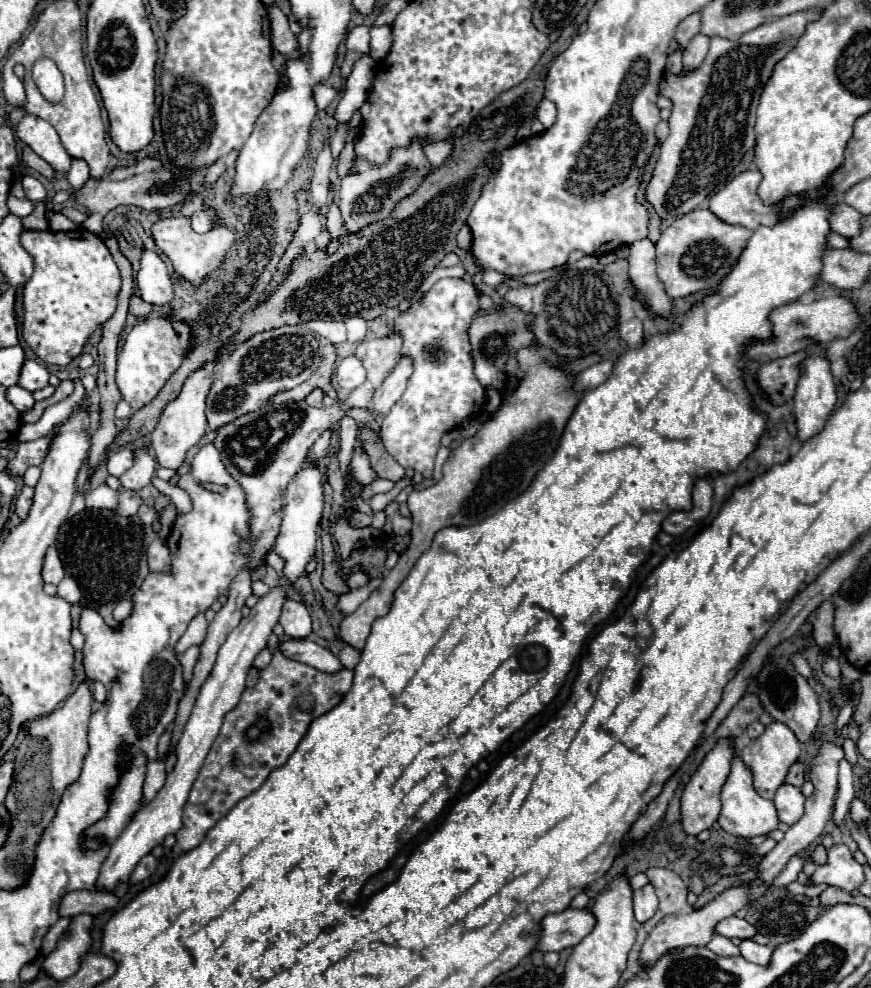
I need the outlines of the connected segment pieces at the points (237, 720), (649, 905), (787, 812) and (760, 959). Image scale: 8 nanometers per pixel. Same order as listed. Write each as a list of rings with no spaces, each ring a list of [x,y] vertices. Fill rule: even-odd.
[[[274,653],[270,665],[262,669],[260,679],[254,687],[246,689],[242,693],[240,703],[224,717],[224,725],[220,729],[218,739],[214,741],[198,779],[194,781],[188,801],[184,805],[184,817],[182,817],[182,829],[176,833],[176,845],[172,847],[172,853],[182,855],[206,837],[208,829],[216,825],[234,805],[238,805],[244,797],[248,797],[252,791],[256,791],[264,779],[274,771],[276,767],[282,767],[286,759],[294,753],[302,737],[306,735],[310,723],[336,707],[342,697],[352,687],[354,673],[350,669],[340,669],[336,673],[324,673],[314,667],[308,667],[304,663],[286,659],[282,653]],[[258,715],[266,715],[272,721],[270,735],[266,733],[260,741],[248,743],[244,739],[244,731],[256,723]]]
[[[644,885],[642,889],[634,891],[634,915],[636,915],[636,921],[644,923],[646,919],[650,919],[654,915],[656,909],[658,909],[658,897],[656,897],[652,885]]]
[[[784,783],[778,787],[778,791],[774,795],[774,805],[778,811],[778,819],[786,825],[792,825],[804,813],[804,795],[802,795],[800,787]]]
[[[744,939],[738,949],[740,949],[740,955],[742,955],[746,961],[752,961],[752,963],[758,963],[758,965],[766,965],[768,959],[770,959],[770,955],[772,955],[770,947],[758,945],[758,943],[750,941],[750,939]]]

